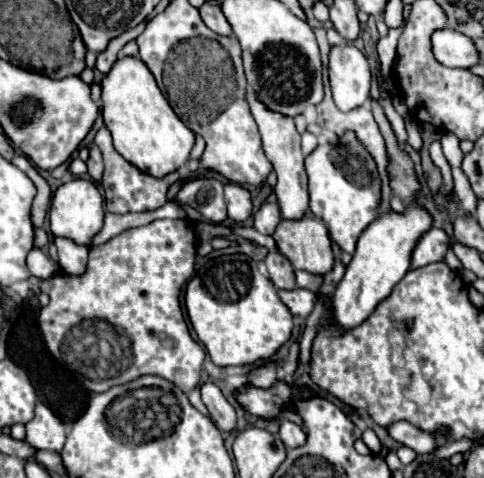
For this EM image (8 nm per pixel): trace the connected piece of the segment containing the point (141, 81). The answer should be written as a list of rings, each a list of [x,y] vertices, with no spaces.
[[[122,56],[102,78],[102,116],[114,138],[114,148],[136,168],[152,176],[166,176],[188,162],[194,134],[174,114],[152,72],[138,56]]]

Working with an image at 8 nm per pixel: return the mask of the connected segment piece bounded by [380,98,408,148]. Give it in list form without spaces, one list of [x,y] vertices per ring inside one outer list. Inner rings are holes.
[[[382,98],[380,102],[382,102],[382,106],[384,106],[384,114],[386,114],[386,118],[388,118],[388,122],[390,122],[390,126],[392,126],[392,130],[394,130],[394,134],[396,134],[398,144],[404,148],[406,142],[408,142],[408,134],[406,134],[406,128],[404,128],[404,118],[394,110],[392,102],[388,102],[388,100],[384,100],[384,98]]]

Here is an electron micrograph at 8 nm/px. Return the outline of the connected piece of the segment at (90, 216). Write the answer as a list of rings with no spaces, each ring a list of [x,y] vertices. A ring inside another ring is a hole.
[[[84,178],[70,180],[54,192],[48,218],[54,236],[70,238],[76,244],[90,244],[104,224],[104,198],[92,180],[84,180]]]

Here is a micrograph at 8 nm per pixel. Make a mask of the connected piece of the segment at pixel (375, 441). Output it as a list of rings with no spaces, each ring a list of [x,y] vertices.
[[[366,429],[363,432],[361,439],[367,445],[367,447],[369,448],[371,453],[373,453],[373,454],[380,453],[382,444],[373,430]]]

